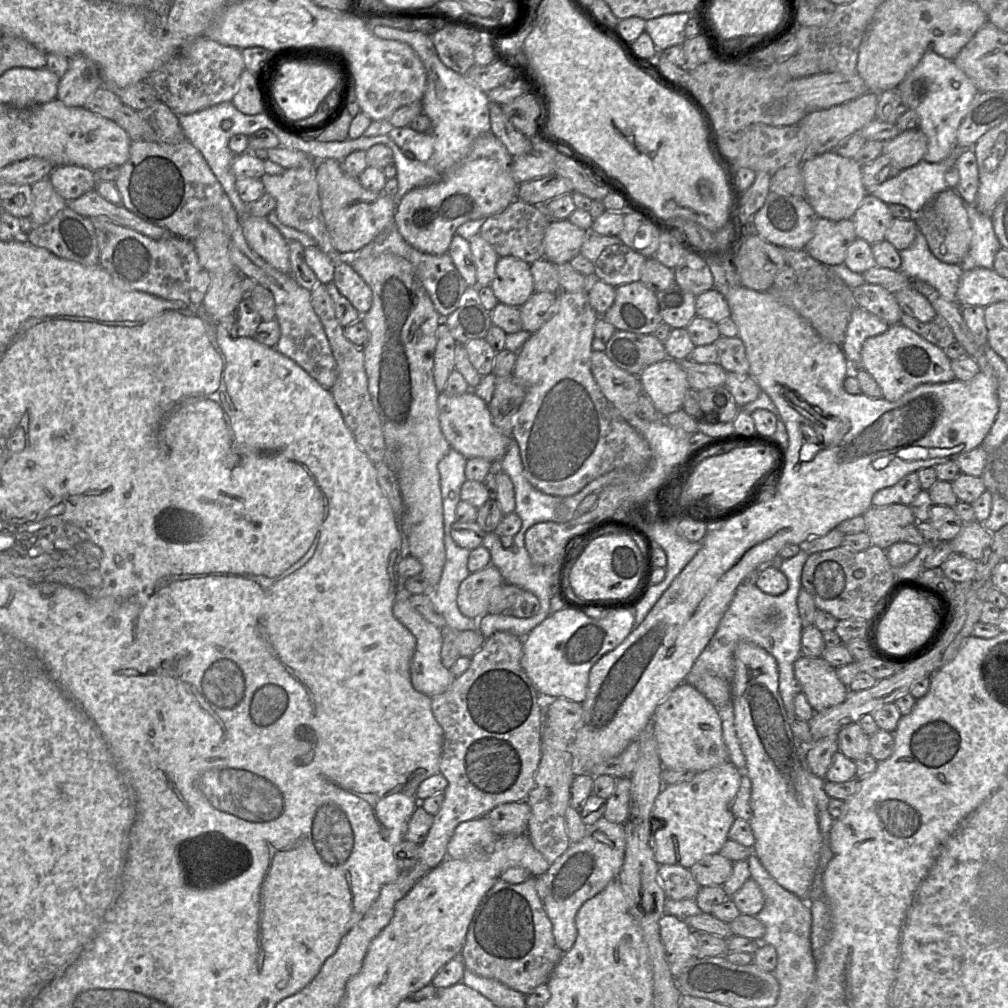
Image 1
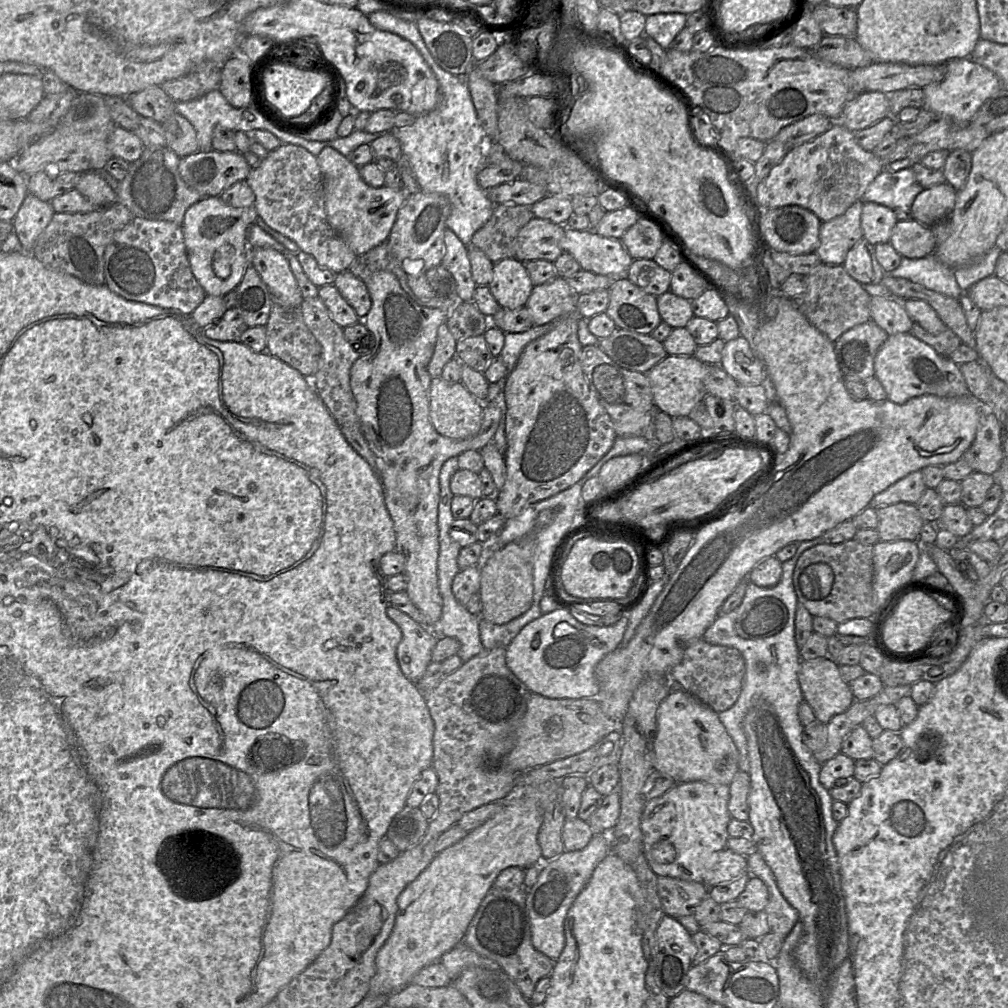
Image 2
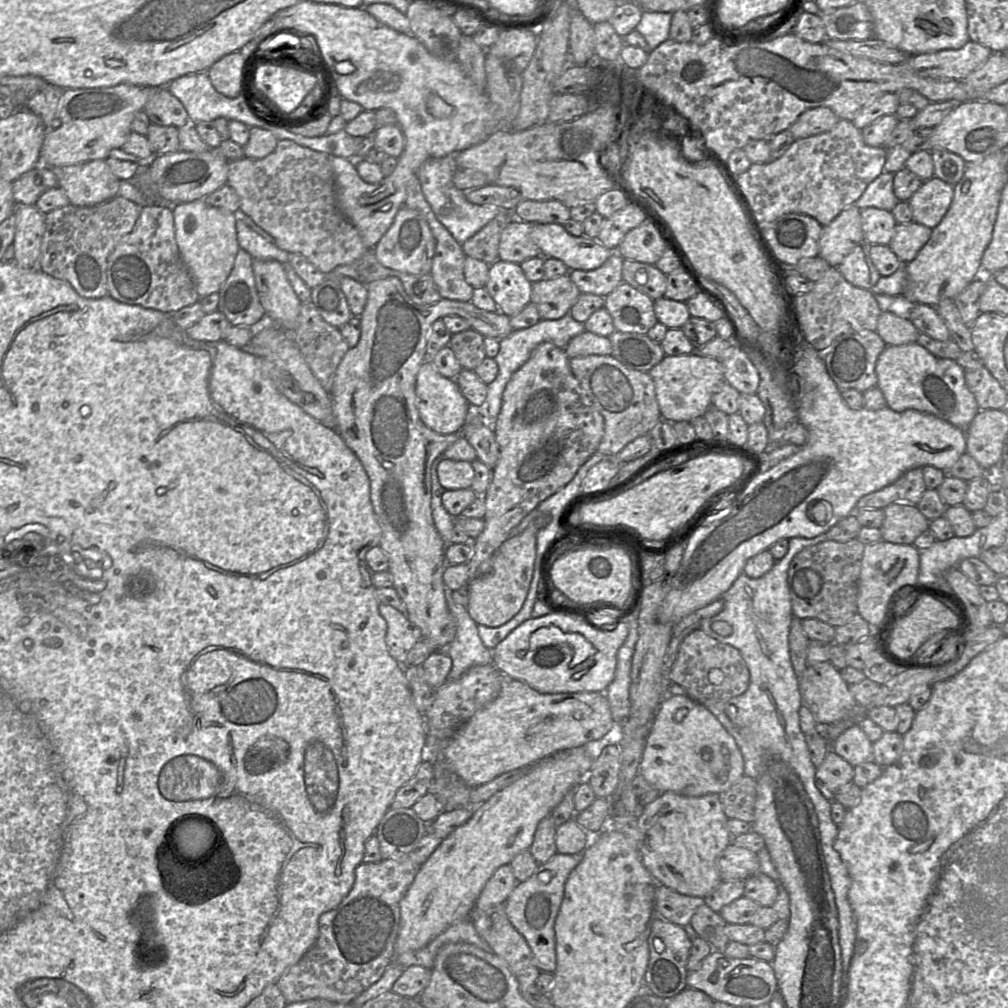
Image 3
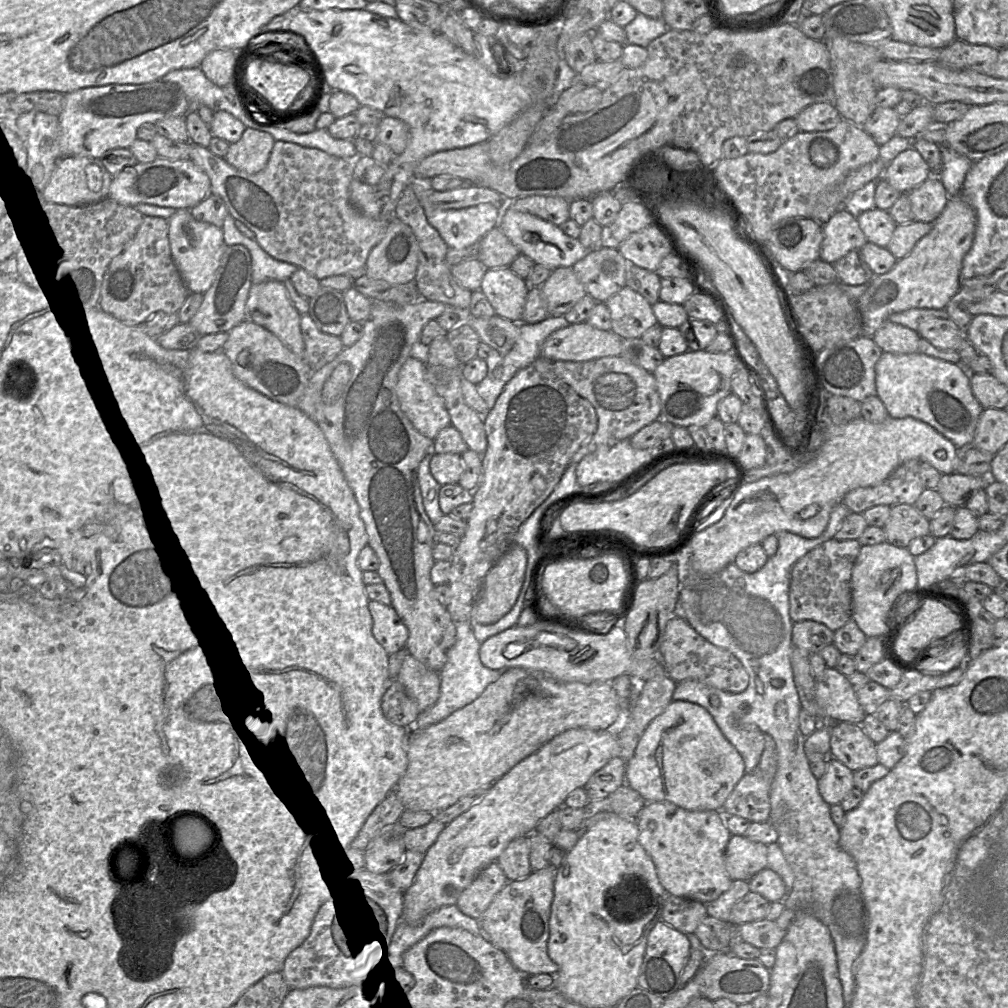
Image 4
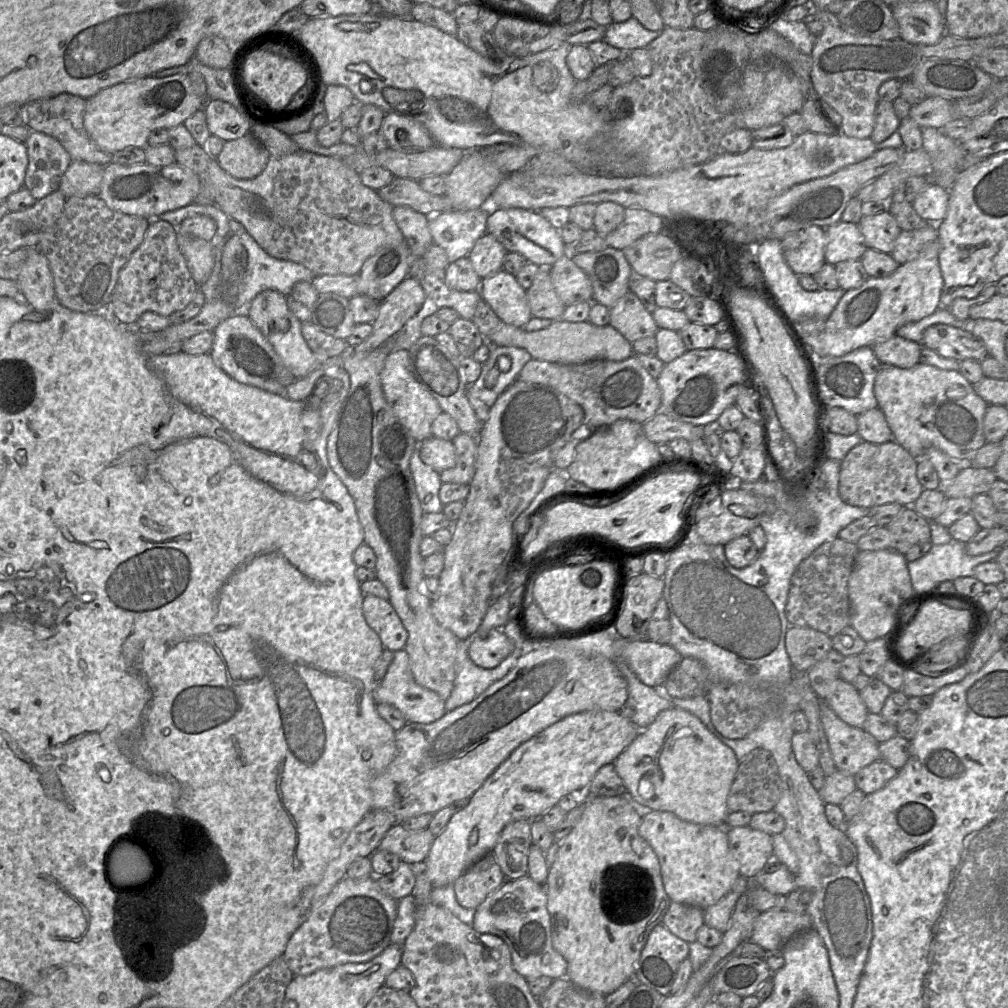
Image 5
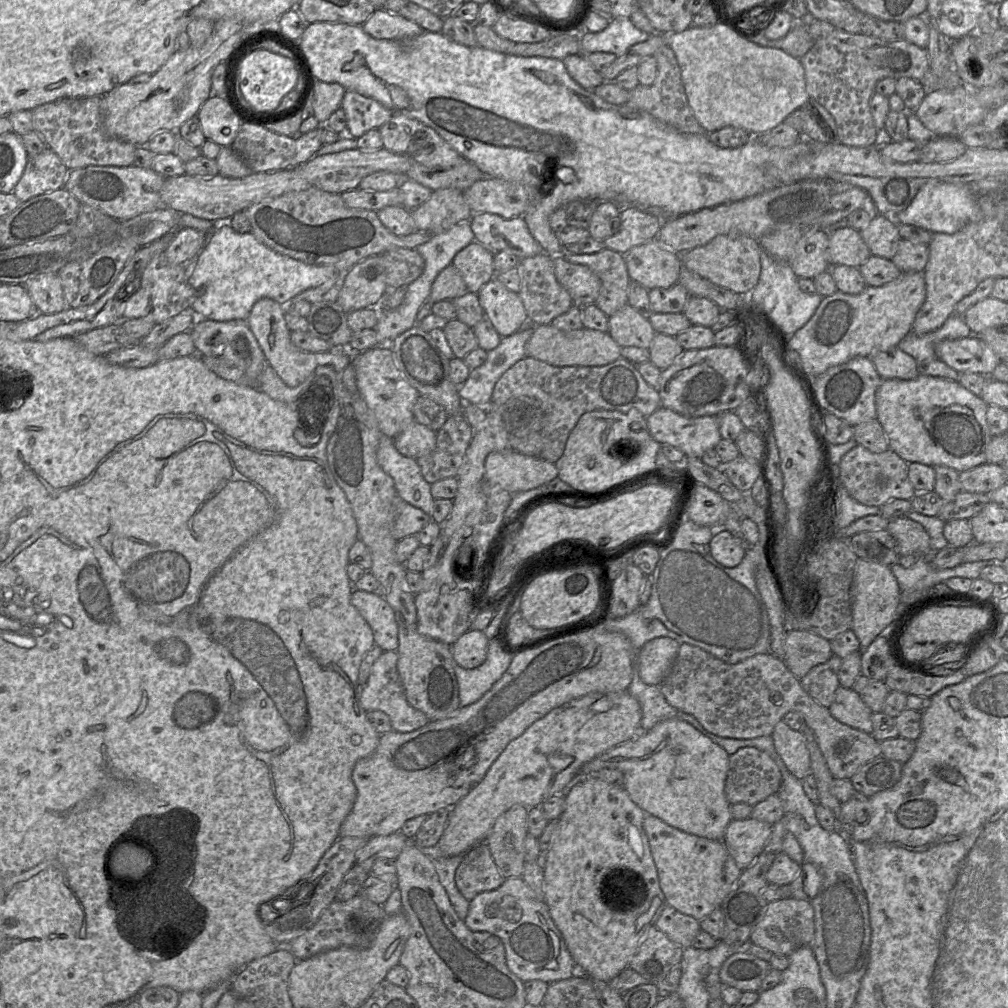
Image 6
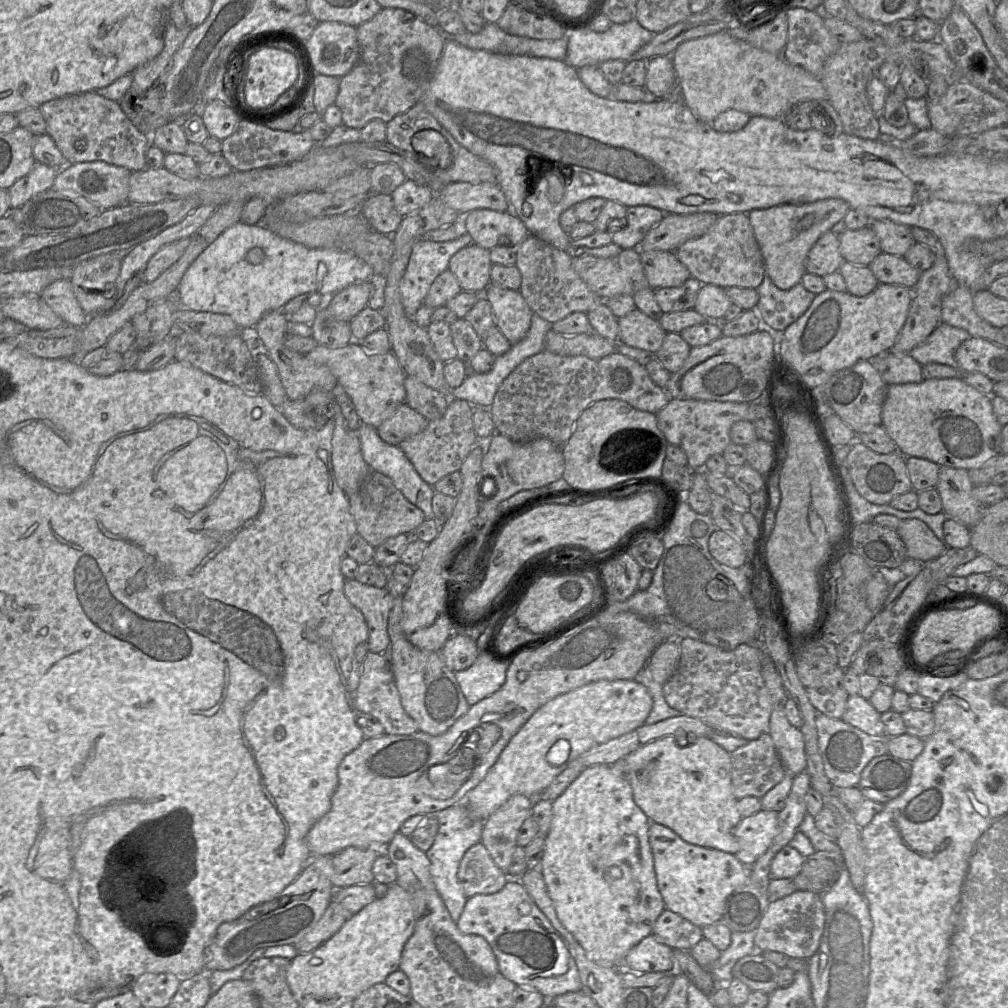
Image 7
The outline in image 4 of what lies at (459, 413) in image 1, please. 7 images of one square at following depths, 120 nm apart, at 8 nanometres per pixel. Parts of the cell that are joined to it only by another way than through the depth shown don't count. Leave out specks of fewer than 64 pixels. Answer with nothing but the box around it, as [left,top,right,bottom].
[396,356,451,440]

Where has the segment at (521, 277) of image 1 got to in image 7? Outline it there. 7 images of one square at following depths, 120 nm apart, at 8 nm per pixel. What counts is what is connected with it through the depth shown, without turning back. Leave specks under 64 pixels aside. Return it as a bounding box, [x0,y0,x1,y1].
[483,283,533,344]

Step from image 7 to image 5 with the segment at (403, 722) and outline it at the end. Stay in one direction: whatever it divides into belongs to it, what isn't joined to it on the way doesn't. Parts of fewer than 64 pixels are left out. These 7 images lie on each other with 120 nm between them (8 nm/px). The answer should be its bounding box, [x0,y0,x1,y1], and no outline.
[373,649,446,724]

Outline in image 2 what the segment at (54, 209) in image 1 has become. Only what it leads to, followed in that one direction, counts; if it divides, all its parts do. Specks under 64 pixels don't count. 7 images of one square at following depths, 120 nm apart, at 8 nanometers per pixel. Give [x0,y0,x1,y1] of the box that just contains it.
[12,194,55,253]

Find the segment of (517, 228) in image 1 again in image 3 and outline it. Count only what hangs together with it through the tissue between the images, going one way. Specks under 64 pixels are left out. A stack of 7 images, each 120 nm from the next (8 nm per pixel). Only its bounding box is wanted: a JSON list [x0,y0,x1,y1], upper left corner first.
[461,210,515,265]

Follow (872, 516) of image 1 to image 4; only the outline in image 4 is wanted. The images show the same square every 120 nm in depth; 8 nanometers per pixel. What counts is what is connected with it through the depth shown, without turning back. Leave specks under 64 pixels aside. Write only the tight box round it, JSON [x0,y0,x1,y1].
[883,505,930,548]

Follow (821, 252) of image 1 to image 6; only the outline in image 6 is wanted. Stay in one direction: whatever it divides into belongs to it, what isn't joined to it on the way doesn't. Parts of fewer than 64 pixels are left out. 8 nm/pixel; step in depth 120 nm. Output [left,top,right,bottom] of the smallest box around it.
[828,226,871,267]

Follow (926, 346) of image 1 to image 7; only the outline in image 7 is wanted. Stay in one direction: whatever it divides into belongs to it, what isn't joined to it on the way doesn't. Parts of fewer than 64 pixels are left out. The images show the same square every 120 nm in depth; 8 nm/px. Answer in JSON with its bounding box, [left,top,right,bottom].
[881,375,1003,471]

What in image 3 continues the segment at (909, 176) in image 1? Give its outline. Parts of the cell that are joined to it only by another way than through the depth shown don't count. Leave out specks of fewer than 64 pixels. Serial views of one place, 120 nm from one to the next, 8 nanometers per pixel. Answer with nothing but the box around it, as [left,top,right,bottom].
[854,171,900,211]

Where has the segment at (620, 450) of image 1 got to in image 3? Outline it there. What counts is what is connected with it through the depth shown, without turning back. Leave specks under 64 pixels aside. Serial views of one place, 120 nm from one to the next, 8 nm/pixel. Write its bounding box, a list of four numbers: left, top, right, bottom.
[465,342,604,582]

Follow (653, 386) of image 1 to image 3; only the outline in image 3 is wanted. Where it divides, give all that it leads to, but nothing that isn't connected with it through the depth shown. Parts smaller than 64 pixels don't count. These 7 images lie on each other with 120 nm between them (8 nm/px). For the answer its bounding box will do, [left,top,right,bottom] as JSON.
[648,354,725,423]

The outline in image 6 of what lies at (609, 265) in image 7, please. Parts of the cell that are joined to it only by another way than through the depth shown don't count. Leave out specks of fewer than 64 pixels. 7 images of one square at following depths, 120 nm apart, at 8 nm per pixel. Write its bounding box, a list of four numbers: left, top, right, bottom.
[551,256,601,305]

